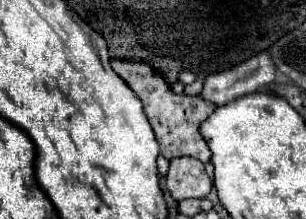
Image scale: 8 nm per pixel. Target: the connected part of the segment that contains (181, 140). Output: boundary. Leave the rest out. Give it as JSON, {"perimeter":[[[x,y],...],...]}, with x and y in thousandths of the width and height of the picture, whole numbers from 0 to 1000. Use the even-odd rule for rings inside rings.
{"perimeter":[[[363,274],[363,301],[422,384],[422,402],[454,438],[454,457],[467,466],[474,521],[480,521],[480,539],[500,575],[500,603],[520,639],[526,703],[546,731],[565,731],[565,721],[585,721],[585,712],[631,712],[663,749],[676,749],[690,731],[690,685],[683,685],[670,630],[657,630],[650,575],[670,539],[683,539],[683,521],[696,521],[696,502],[709,493],[703,475],[663,457],[657,438],[572,429],[559,411],[559,393],[539,374],[539,356],[487,292],[415,283],[415,274]]]}

